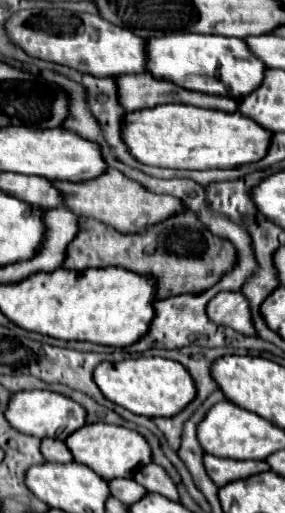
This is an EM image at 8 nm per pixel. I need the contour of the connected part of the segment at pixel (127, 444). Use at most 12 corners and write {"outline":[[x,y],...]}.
{"outline":[[90,423],[66,439],[74,461],[102,479],[152,461],[132,429]]}

